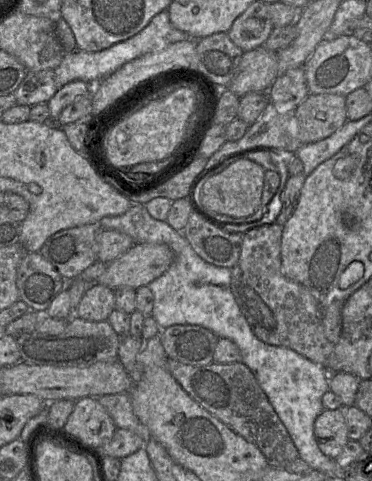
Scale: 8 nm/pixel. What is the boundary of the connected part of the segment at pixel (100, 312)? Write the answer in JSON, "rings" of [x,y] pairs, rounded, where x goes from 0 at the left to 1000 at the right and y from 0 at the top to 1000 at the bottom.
{"rings":[[[261,586],[239,595],[204,642],[204,655],[234,667],[285,667],[309,642],[309,605]]]}

